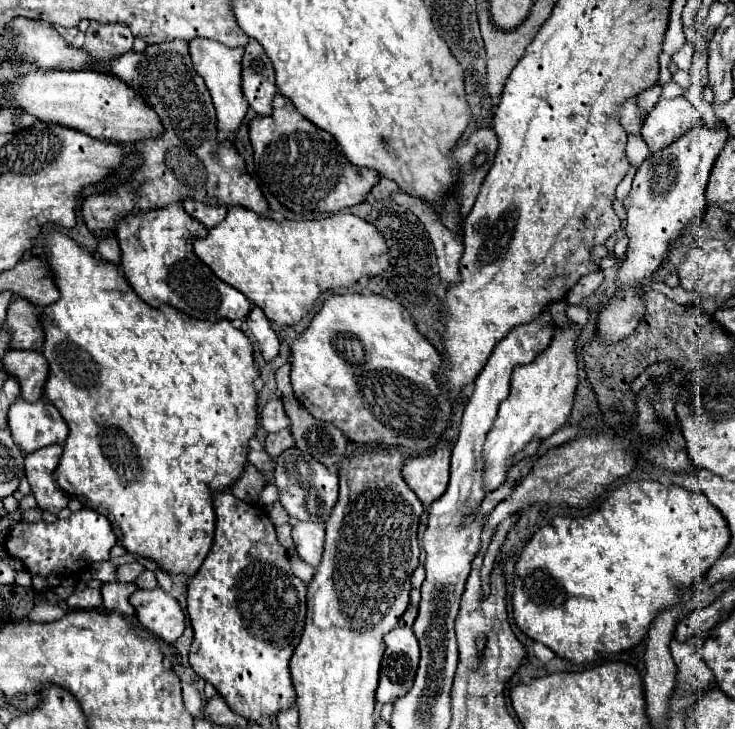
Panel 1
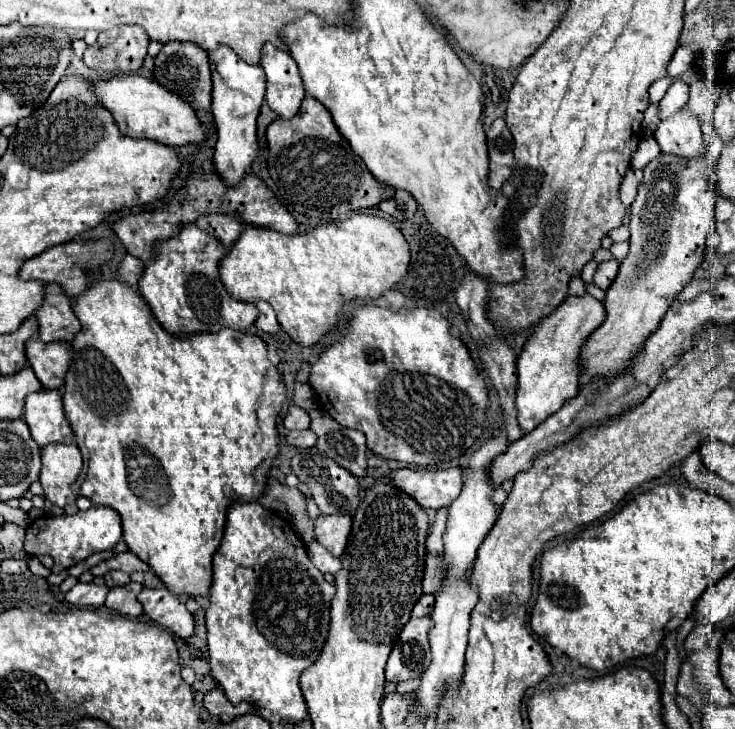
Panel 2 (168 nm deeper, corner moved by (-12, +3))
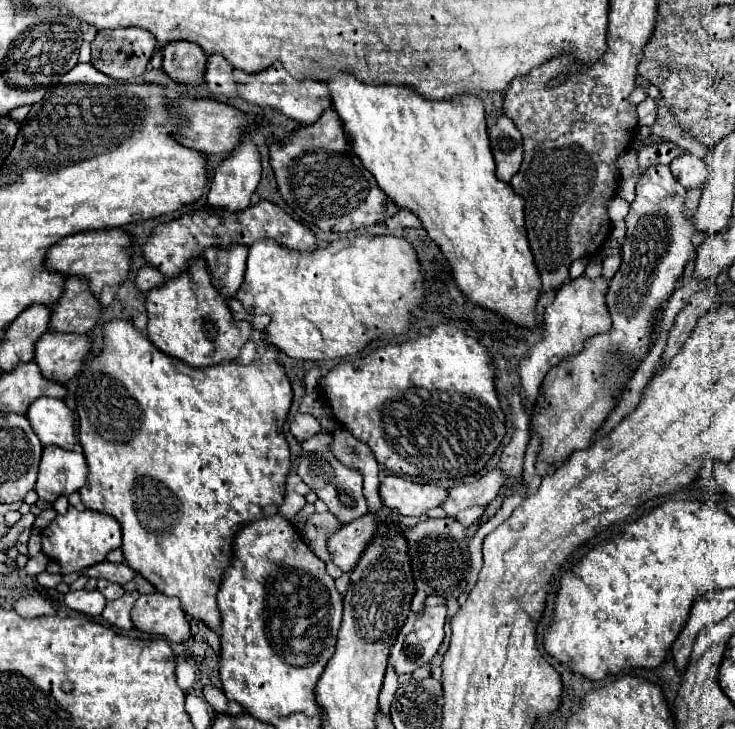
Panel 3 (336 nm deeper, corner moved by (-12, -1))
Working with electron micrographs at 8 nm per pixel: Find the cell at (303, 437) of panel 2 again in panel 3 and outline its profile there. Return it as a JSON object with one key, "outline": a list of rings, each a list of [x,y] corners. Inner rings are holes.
{"outline":[[[320,431],[318,435],[302,441],[300,445],[304,451],[326,451],[330,447],[330,443],[332,443],[332,435],[326,431]]]}

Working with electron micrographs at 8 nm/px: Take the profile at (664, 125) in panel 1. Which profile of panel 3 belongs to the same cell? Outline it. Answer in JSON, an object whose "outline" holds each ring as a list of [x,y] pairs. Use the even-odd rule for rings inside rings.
{"outline":[[[682,155],[670,163],[670,169],[672,169],[672,175],[680,181],[680,185],[684,185],[684,189],[704,187],[710,177],[710,169],[704,159],[684,161],[684,155]]]}

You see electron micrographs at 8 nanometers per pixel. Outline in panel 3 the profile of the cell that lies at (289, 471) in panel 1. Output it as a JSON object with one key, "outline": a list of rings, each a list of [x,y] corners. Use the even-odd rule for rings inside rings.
{"outline":[[[322,451],[322,453],[312,453],[312,455],[302,457],[302,461],[298,465],[298,475],[318,495],[318,499],[328,505],[330,513],[340,517],[340,521],[348,523],[348,521],[354,521],[356,517],[362,517],[368,513],[366,499],[362,495],[362,473],[358,469],[342,465],[332,455],[332,451]]]}

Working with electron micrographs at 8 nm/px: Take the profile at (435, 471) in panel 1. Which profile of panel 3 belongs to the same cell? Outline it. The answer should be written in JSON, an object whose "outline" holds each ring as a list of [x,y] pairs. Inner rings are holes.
{"outline":[[[386,475],[380,483],[382,503],[396,509],[400,515],[424,515],[428,509],[438,507],[446,497],[448,491],[444,487],[412,483],[400,475]]]}

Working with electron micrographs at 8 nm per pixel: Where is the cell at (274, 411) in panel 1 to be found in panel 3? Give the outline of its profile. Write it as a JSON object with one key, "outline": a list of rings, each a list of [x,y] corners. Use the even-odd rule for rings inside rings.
{"outline":[[[298,413],[294,417],[294,421],[290,423],[290,433],[298,439],[298,441],[304,441],[316,433],[320,433],[320,423],[318,419],[314,419],[312,415],[306,415],[306,413]]]}

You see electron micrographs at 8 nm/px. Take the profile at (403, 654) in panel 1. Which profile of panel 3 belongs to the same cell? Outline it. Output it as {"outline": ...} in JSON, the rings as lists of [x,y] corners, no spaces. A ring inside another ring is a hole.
{"outline":[[[446,605],[426,607],[422,613],[408,615],[396,643],[390,649],[390,659],[398,675],[412,673],[416,667],[430,663],[444,641]]]}

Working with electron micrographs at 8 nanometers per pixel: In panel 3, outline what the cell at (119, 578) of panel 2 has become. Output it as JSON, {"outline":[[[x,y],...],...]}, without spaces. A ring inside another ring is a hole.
{"outline":[[[98,581],[98,591],[108,599],[108,601],[114,601],[116,597],[122,597],[124,595],[124,589],[116,583],[108,583],[108,581]]]}

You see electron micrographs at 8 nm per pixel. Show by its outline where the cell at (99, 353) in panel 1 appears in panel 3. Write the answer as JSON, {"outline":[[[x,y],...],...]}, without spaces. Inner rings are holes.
{"outline":[[[114,319],[104,327],[104,351],[92,361],[84,363],[82,373],[78,375],[76,387],[76,403],[78,403],[78,423],[80,423],[80,443],[90,467],[88,481],[80,489],[80,497],[86,509],[106,513],[114,517],[122,527],[122,553],[126,563],[140,573],[146,581],[150,581],[160,593],[178,597],[182,603],[182,611],[192,619],[200,619],[212,631],[220,627],[220,611],[216,607],[216,593],[222,585],[222,575],[230,567],[234,557],[234,535],[240,527],[268,515],[276,515],[280,505],[284,503],[286,493],[286,477],[290,471],[290,449],[284,437],[284,423],[292,405],[292,387],[286,377],[282,365],[270,361],[254,361],[250,365],[240,365],[238,361],[220,363],[208,369],[194,369],[178,359],[166,357],[158,351],[130,321]]]}

